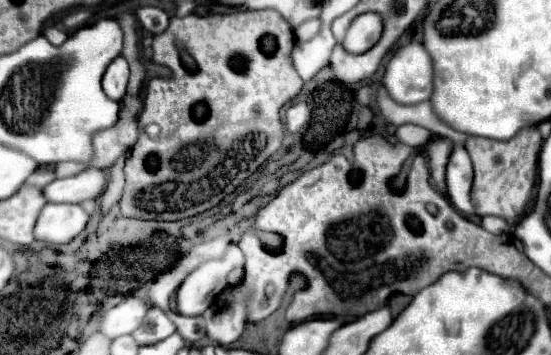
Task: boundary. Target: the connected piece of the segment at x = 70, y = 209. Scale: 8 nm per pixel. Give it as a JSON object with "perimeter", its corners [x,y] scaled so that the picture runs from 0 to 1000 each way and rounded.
{"perimeter":[[[85,572],[67,611],[60,662],[74,685],[125,685],[154,645],[158,617],[162,606],[143,577]]]}

